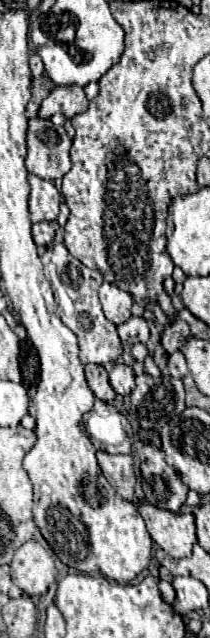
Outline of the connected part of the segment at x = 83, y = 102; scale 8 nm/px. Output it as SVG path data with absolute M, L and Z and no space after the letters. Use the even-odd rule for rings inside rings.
M55 86L51 94L43 100L39 116L45 118L61 112L67 118L73 118L75 114L81 114L87 108L89 108L89 100L81 86Z

